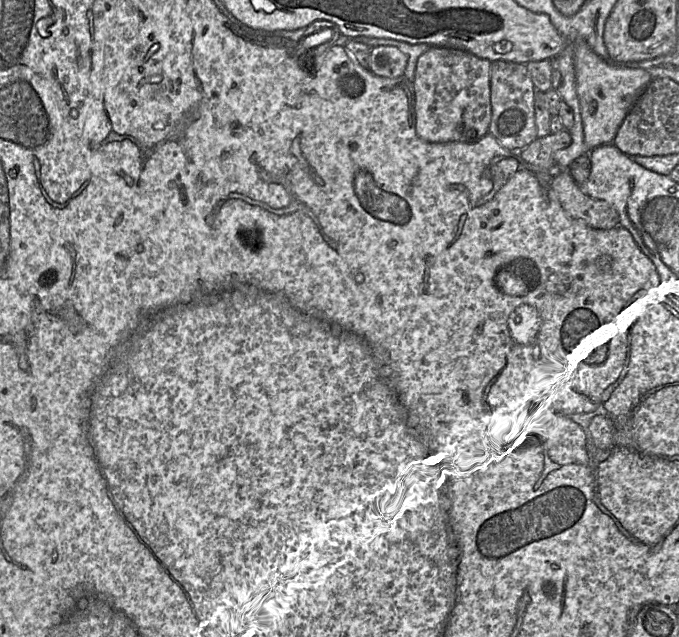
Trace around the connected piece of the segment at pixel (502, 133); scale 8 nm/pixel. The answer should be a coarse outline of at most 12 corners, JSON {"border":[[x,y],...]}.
{"border":[[491,63],[488,133],[511,152],[537,138],[526,64]]}

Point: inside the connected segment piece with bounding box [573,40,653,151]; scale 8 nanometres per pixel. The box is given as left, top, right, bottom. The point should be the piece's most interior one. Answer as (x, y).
(606, 92)

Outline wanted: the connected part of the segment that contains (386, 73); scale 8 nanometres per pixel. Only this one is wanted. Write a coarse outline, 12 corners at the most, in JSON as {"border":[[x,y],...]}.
{"border":[[395,46],[371,49],[369,70],[402,77],[407,56]]}

